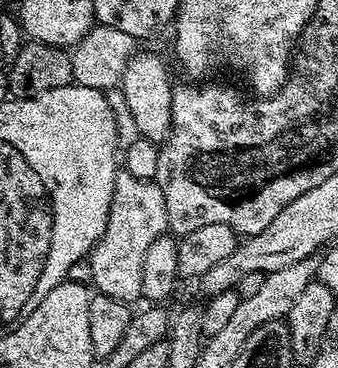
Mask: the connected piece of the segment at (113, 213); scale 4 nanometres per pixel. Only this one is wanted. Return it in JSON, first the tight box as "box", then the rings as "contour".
{"box":[87,168,168,303],"contour":[[[124,168],[118,169],[115,192],[107,216],[107,228],[87,255],[93,277],[92,289],[98,294],[115,296],[115,300],[136,303],[135,300],[141,298],[143,259],[147,248],[151,248],[155,239],[168,230],[167,204],[156,181],[133,176]]]}

